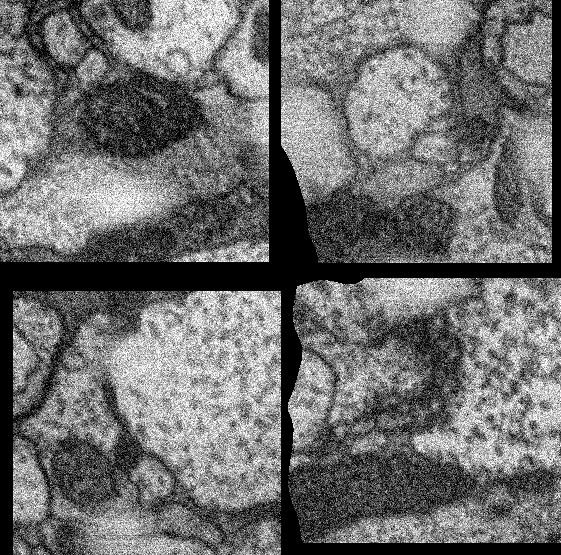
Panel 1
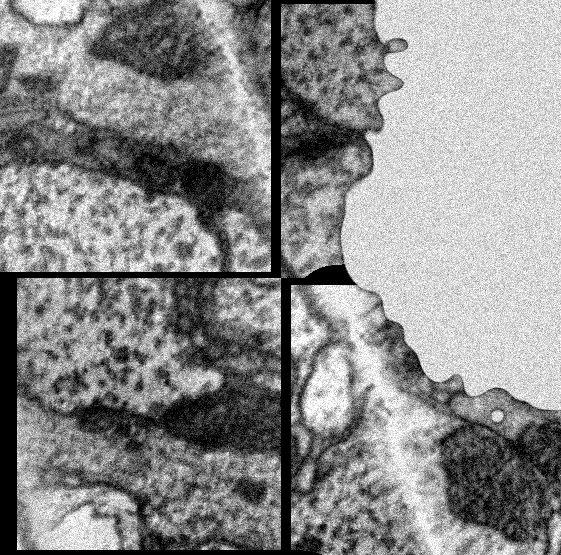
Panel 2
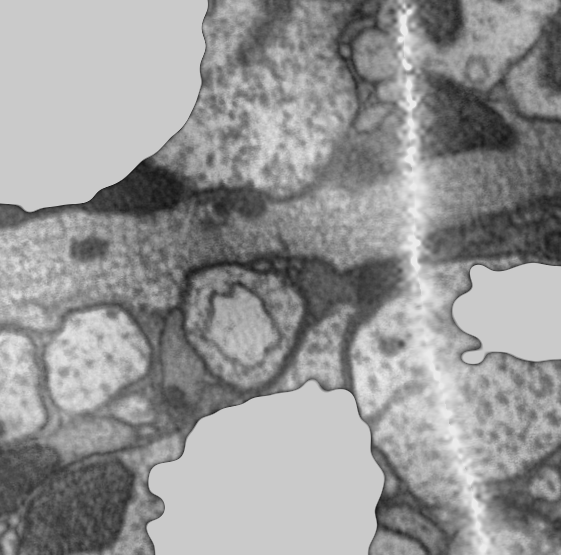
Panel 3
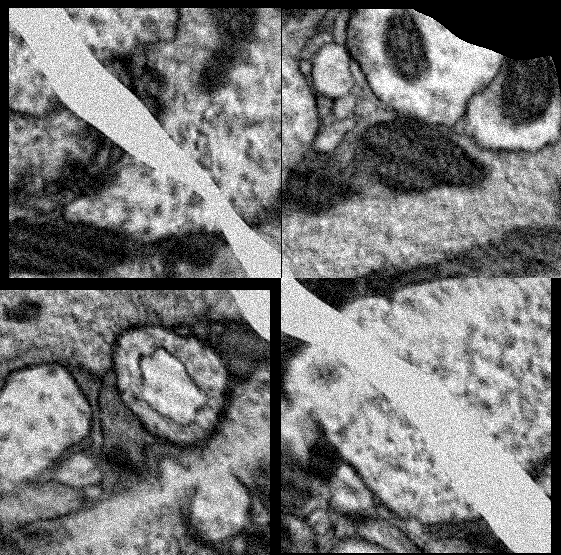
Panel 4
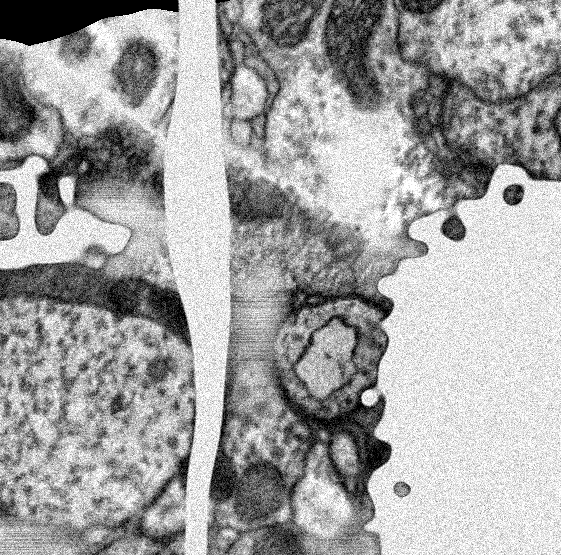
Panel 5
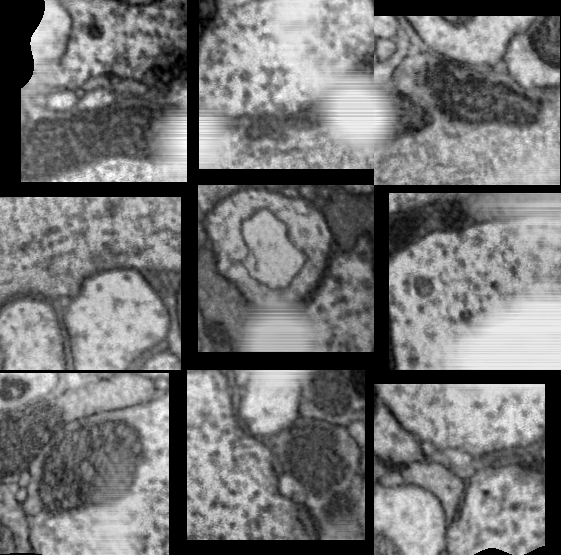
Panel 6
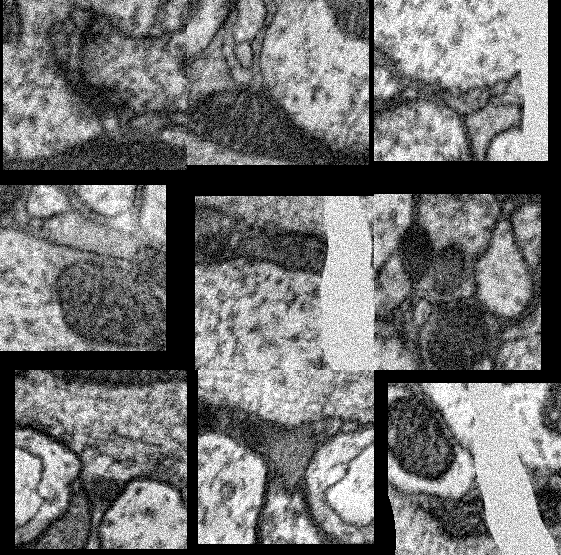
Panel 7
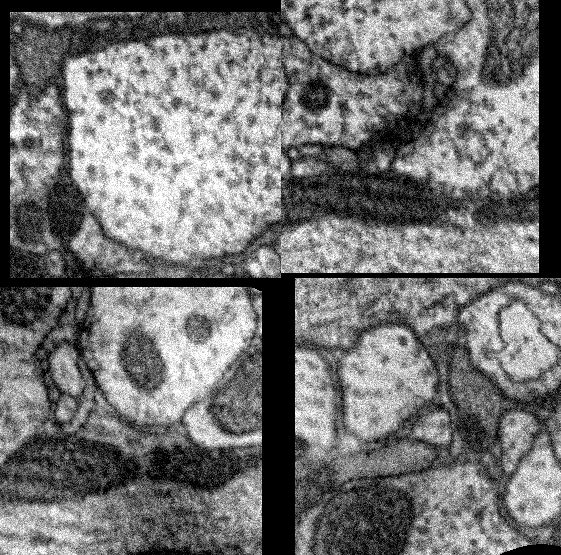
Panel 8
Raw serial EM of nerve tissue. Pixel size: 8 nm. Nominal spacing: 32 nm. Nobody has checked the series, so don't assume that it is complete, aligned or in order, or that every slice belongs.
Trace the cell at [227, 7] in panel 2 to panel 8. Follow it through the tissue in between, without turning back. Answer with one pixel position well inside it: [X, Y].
[65, 408]

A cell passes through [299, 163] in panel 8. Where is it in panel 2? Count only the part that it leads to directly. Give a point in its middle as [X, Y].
[274, 383]

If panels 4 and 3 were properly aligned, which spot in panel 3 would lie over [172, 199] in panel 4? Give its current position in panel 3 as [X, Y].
[222, 153]

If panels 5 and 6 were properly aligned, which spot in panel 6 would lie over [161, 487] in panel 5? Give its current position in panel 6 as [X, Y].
[396, 410]

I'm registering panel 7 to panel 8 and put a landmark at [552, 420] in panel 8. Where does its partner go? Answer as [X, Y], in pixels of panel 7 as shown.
[495, 208]

